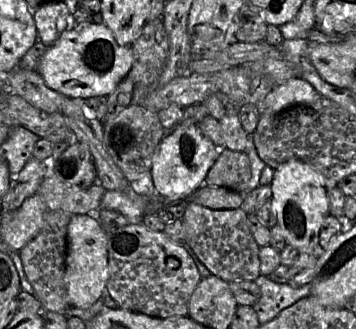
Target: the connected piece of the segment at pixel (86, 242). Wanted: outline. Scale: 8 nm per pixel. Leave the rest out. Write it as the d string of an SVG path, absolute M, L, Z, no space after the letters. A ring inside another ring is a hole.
M76 214L67 227L65 281L69 302L78 308L87 308L103 294L109 277L107 237L98 219L91 214Z

